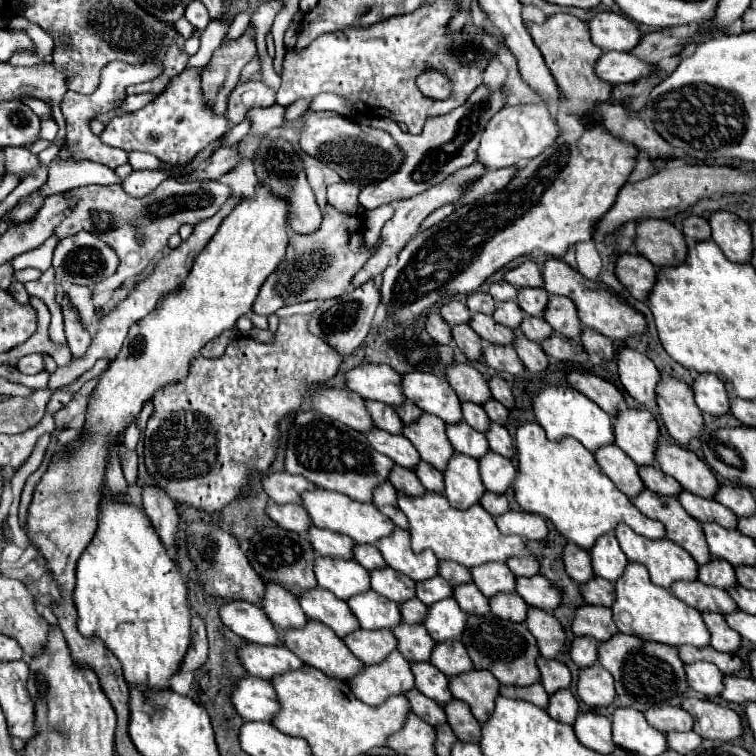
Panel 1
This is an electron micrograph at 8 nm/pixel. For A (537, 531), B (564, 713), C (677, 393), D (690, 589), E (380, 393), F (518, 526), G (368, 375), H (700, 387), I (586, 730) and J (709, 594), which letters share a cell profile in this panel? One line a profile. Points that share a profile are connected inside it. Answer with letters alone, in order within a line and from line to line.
A F
B
C
D J
E G
H
I

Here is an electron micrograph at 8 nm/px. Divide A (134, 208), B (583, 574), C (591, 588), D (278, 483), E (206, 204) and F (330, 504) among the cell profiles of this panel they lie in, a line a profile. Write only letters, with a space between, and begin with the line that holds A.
A E
B
C
D
F

